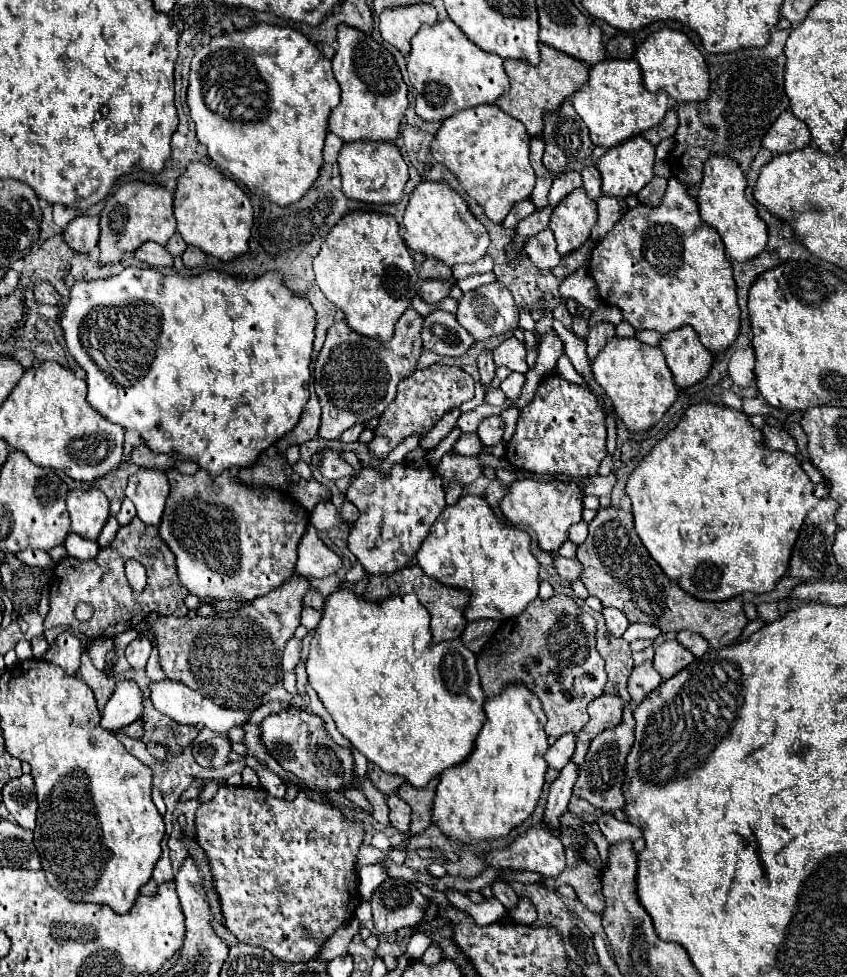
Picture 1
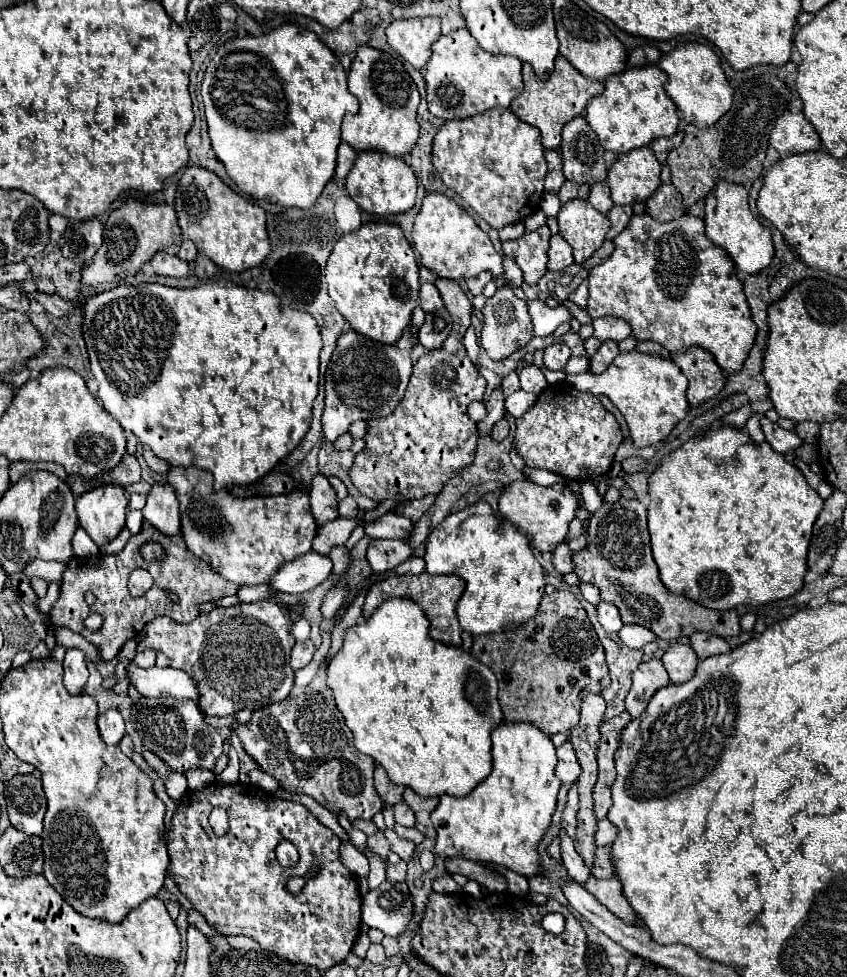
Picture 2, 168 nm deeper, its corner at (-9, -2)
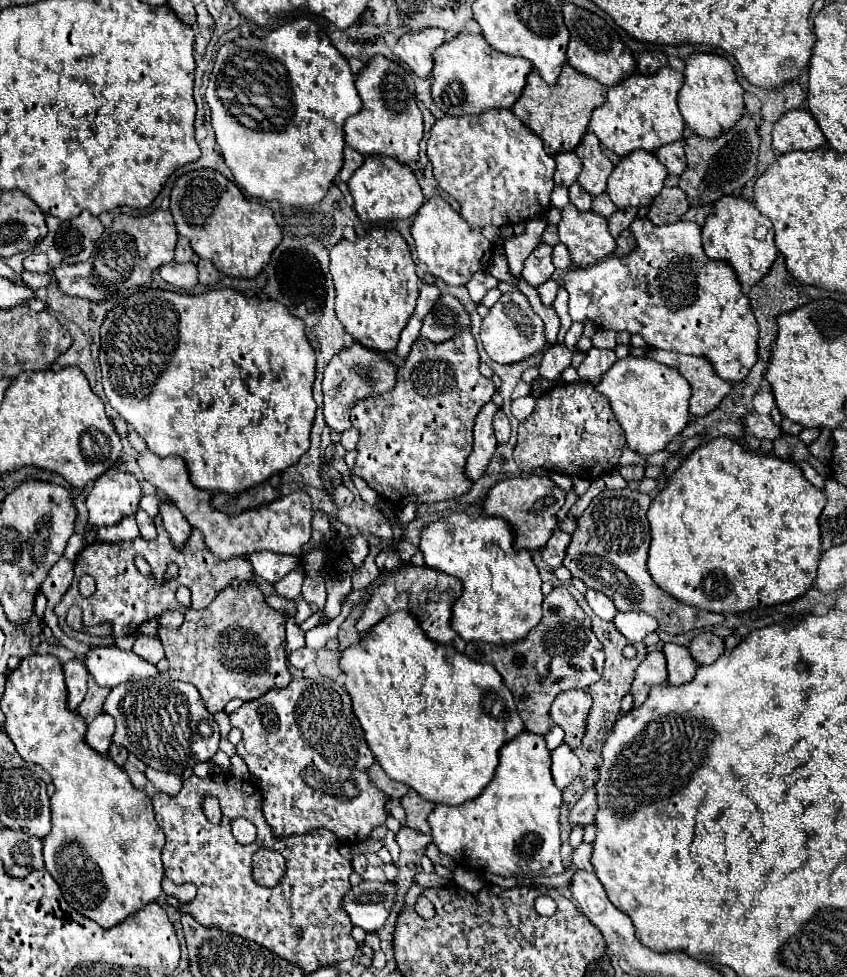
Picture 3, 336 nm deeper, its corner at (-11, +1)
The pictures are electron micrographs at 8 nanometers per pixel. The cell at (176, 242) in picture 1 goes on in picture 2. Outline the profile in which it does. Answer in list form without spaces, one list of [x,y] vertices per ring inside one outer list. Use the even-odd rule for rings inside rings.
[[[184,240],[176,256],[178,256],[180,260],[184,260],[184,262],[194,262],[194,260],[196,260],[196,254],[198,254],[198,250],[196,250],[194,242],[190,242],[190,240]]]

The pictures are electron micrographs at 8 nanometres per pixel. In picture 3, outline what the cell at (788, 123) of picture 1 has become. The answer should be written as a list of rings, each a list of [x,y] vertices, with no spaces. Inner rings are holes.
[[[792,109],[774,123],[774,149],[778,153],[810,151],[824,145],[826,137],[816,119],[806,109]]]

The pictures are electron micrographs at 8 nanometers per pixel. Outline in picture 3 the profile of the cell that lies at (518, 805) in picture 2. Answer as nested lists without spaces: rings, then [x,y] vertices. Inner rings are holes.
[[[522,731],[514,739],[506,741],[500,749],[500,763],[496,767],[494,779],[486,785],[486,789],[472,801],[462,803],[458,807],[436,805],[428,815],[428,825],[432,827],[432,843],[446,855],[450,855],[458,865],[488,871],[502,877],[550,877],[560,875],[566,867],[560,861],[560,805],[562,791],[554,785],[550,775],[552,757],[546,747],[546,739],[542,735],[534,735],[530,731]]]

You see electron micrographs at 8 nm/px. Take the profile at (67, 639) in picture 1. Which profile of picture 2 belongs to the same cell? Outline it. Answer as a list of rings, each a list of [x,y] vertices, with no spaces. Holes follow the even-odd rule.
[[[78,648],[66,650],[64,658],[64,686],[72,696],[78,696],[84,692],[84,684],[88,680],[88,668],[86,668],[86,656]]]

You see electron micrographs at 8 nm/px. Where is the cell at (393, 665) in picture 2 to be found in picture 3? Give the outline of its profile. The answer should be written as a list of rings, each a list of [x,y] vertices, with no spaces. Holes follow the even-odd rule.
[[[406,611],[390,613],[364,633],[356,645],[342,649],[338,665],[346,675],[352,709],[376,761],[390,779],[412,787],[426,801],[462,805],[480,795],[498,767],[498,749],[524,731],[512,693],[508,691],[506,697],[500,673],[490,663],[472,661],[458,653],[454,645],[436,645],[420,629],[416,617]]]

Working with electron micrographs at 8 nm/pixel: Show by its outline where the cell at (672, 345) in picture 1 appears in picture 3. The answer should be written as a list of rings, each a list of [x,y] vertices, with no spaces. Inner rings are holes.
[[[650,349],[648,357],[674,367],[682,373],[684,379],[688,379],[692,387],[692,397],[690,397],[690,413],[694,417],[702,417],[710,413],[722,397],[730,391],[730,383],[724,379],[716,377],[716,371],[712,369],[712,363],[704,361],[704,357],[688,357],[680,353],[670,353],[662,349]]]

